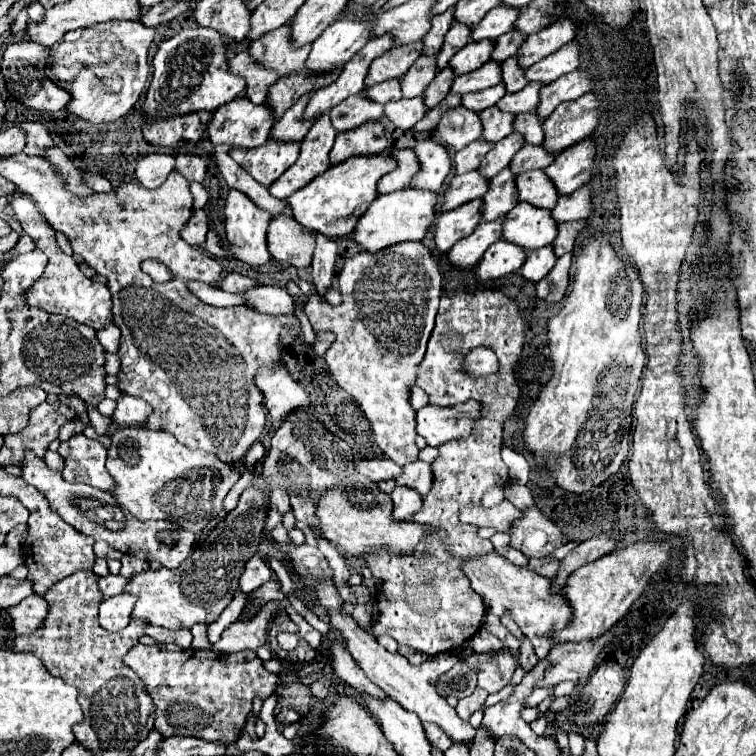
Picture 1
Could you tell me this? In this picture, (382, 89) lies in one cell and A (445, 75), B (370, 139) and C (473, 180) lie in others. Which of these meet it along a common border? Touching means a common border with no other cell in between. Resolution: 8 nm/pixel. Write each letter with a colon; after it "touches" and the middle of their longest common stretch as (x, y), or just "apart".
A: apart
B: apart
C: apart

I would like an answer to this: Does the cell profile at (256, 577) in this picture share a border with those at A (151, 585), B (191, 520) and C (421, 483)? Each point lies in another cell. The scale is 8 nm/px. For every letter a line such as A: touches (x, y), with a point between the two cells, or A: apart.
A: touches (243, 570)
B: apart
C: apart

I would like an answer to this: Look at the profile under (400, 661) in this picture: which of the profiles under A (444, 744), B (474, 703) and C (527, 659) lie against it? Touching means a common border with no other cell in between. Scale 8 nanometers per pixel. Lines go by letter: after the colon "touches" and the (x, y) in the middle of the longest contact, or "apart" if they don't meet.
A: touches (440, 729)
B: touches (460, 717)
C: apart

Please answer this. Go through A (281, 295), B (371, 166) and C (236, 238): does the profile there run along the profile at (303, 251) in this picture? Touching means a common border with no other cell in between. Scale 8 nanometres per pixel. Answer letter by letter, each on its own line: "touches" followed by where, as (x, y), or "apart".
A: apart
B: touches (298, 220)
C: touches (266, 238)

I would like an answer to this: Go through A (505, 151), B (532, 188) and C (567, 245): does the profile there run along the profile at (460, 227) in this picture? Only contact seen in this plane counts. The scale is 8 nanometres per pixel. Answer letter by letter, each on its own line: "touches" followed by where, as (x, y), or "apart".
A: apart
B: apart
C: apart

